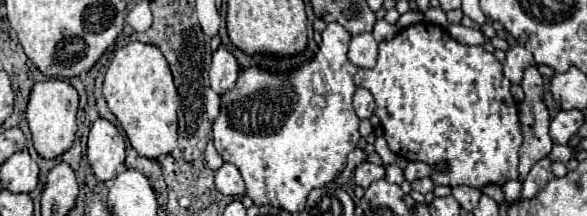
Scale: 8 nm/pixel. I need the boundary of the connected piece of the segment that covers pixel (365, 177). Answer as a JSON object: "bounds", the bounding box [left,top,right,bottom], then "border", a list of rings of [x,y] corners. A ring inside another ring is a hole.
{"bounds":[354,161,384,187],"border":[[[362,161],[358,167],[356,167],[356,171],[354,171],[354,181],[356,181],[356,185],[360,185],[360,187],[368,187],[372,181],[378,181],[378,179],[384,179],[384,167],[380,165],[374,165],[374,163],[370,163],[370,161]]]}

